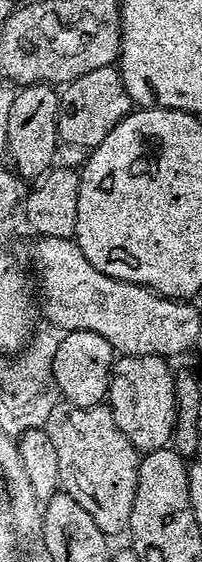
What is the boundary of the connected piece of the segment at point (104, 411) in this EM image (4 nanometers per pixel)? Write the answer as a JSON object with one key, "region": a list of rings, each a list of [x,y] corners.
{"region":[[[58,403],[52,407],[45,428],[57,455],[62,492],[77,499],[103,533],[114,535],[122,529],[124,532],[131,523],[141,453],[129,443],[129,439],[125,439],[110,408],[103,403],[93,407]]]}

